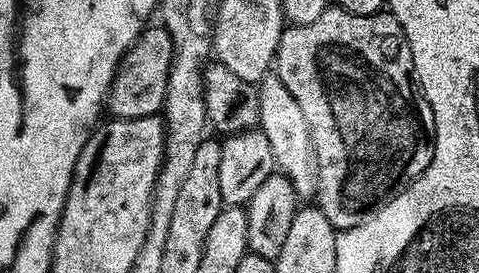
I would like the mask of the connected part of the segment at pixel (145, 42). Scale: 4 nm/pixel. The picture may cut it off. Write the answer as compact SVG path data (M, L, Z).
M162 26L144 28L135 44L127 49L119 69L115 71L111 91L107 94L106 111L112 112L110 115L116 120L159 116L169 86L169 66L174 53L173 38L169 38Z

